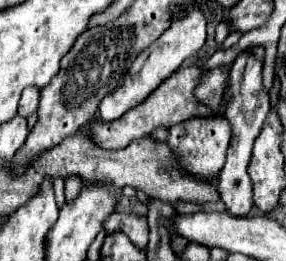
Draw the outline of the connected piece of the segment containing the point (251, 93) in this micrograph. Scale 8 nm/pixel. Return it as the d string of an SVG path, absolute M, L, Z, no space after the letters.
M248 50L240 52L232 64L230 80L224 90L224 100L226 100L224 118L232 126L232 140L230 140L230 148L228 148L226 166L218 178L218 192L220 192L220 200L224 202L228 212L232 212L234 216L248 216L248 212L254 206L252 180L248 176L248 162L252 156L254 140L260 134L264 118L270 112L270 96L266 94L266 90L262 86L262 64Z

